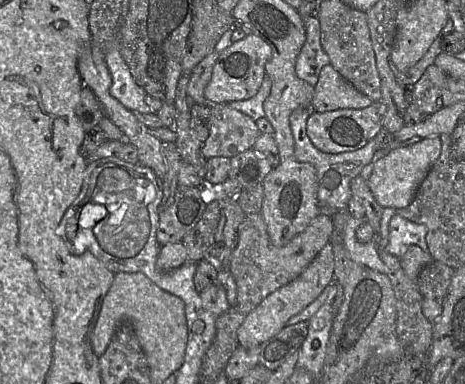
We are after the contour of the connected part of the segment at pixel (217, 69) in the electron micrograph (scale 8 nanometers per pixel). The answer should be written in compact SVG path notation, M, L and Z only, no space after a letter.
M251 33L232 43L218 55L204 97L214 104L247 100L256 95L266 76L265 65L272 57L271 45L261 36Z

